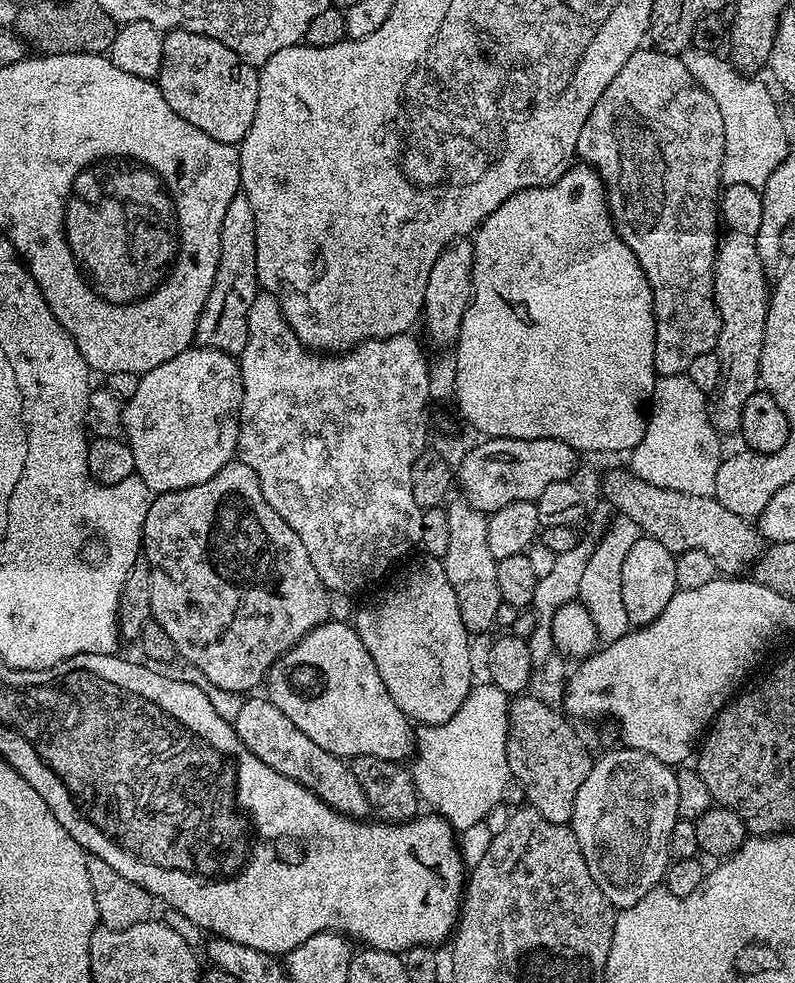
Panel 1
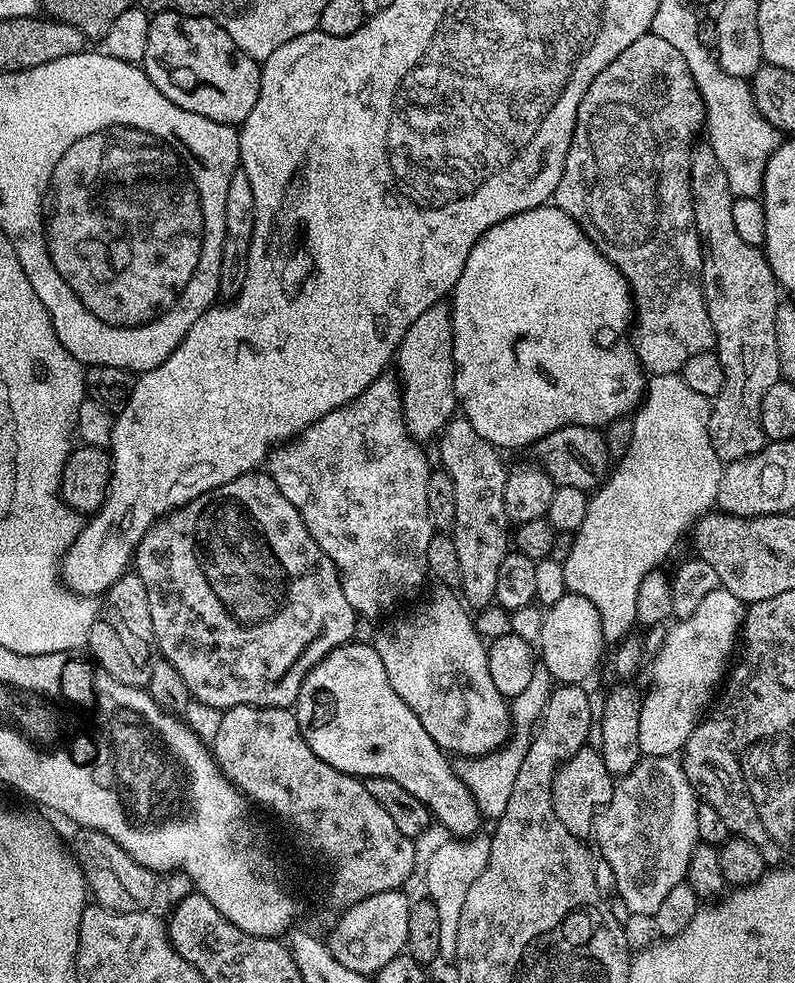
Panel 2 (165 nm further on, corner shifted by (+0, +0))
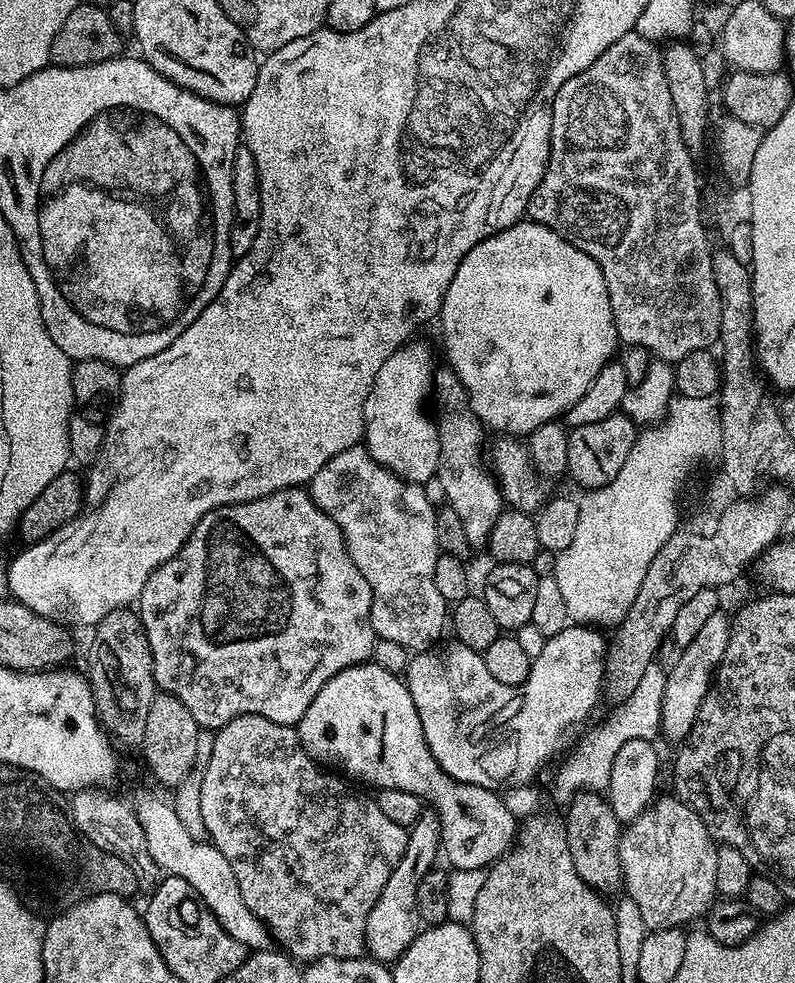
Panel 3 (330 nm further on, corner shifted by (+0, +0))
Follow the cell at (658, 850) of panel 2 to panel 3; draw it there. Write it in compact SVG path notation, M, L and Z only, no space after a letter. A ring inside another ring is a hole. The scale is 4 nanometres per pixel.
M669 794L665 800L657 799L651 807L620 833L620 868L624 871L623 887L626 895L633 900L640 913L642 922L649 930L657 928L684 928L691 920L705 915L717 899L714 882L718 854L717 841L712 839L702 818L690 805L675 795Z

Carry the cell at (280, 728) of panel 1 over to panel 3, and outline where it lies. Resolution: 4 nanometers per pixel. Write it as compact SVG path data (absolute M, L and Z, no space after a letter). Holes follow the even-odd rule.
M246 714L226 722L226 726L215 729L214 733L214 748L211 751L210 760L202 768L202 822L205 823L210 843L226 856L226 861L230 862L230 866L233 867L234 877L237 879L238 889L241 890L244 903L268 928L271 939L297 962L311 962L324 958L358 959L363 957L366 952L364 947L366 918L370 910L374 910L374 902L378 902L386 882L390 882L390 874L394 874L394 866L398 866L398 862L402 862L402 854L406 854L408 829L398 826L398 822L390 822L390 818L386 818L386 814L378 810L376 801L371 795L363 796L359 792L361 791L359 787L325 770L313 760L302 746L299 731L291 724L279 724L270 722L270 718Z

